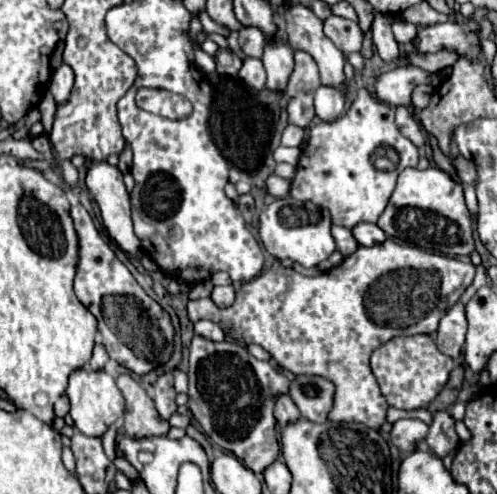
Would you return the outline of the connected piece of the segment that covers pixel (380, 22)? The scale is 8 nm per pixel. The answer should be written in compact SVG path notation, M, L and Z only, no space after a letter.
M376 15L374 17L374 23L372 23L372 33L374 33L374 47L378 49L380 57L386 61L386 63L392 63L398 59L400 55L400 49L398 49L398 43L392 35L392 29L390 29L390 23L384 15Z

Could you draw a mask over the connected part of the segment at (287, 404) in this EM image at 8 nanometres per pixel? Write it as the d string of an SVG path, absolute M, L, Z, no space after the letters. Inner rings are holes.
M282 395L282 397L276 399L274 417L276 417L276 421L278 421L280 427L286 427L286 423L294 423L302 415L298 415L298 407L294 407L294 401L288 395Z

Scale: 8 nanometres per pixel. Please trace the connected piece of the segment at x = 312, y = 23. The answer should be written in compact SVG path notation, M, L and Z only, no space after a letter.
M300 3L290 5L282 17L286 21L286 33L288 33L290 47L302 49L314 57L314 61L320 69L322 85L342 87L344 55L322 33L322 19L318 19L312 9L308 9Z

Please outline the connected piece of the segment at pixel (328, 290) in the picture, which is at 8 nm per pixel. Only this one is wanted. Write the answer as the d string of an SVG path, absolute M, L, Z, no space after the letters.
M388 239L388 241L384 241L384 243L380 243L380 245L374 245L374 247L358 247L352 255L344 257L344 261L342 261L340 265L336 265L336 267L332 267L332 269L328 269L328 271L324 271L324 273L320 273L320 275L316 275L316 277L306 277L306 275L296 273L294 269L282 267L280 261L276 259L276 261L272 263L272 267L270 267L264 275L258 275L258 277L254 277L252 281L248 281L248 283L244 283L244 285L240 287L240 291L236 293L236 301L234 301L232 307L220 309L220 307L216 307L216 303L214 303L212 299L188 301L188 319L190 319L192 323L196 323L196 321L200 321L200 319L214 321L214 323L218 323L218 325L224 329L224 333L226 333L228 337L232 337L234 341L244 343L244 345L250 345L250 343L260 345L262 349L266 349L266 351L278 361L278 365L282 365L284 369L292 371L294 375L318 375L318 377L330 379L330 381L334 383L336 391L334 391L334 407L330 409L328 419L330 419L330 421L354 421L354 423L362 423L362 425L366 425L366 427L378 429L378 427L386 421L388 403L386 403L386 399L382 397L382 393L380 393L380 389L378 389L378 383L376 383L376 379L374 379L374 375L372 375L372 371L370 371L368 359L370 359L372 351L374 351L376 347L380 347L382 343L390 341L392 337L400 337L400 335L420 335L420 333L422 333L422 335L430 335L430 333L434 333L434 331L438 329L440 317L446 315L446 311L450 311L450 307L454 307L454 303L458 303L460 295L462 295L462 293L466 291L466 287L472 283L474 273L476 273L476 267L474 267L472 263L462 263L462 261L452 259L452 257L434 255L434 253L422 251L420 247L398 245L398 243L394 243L394 241Z

